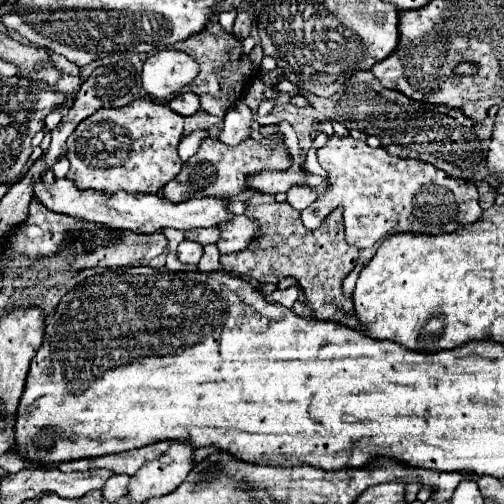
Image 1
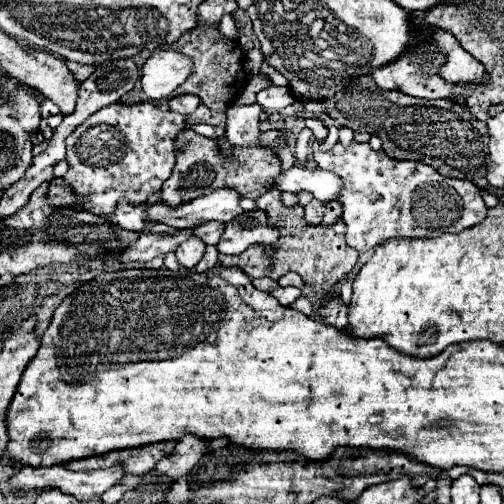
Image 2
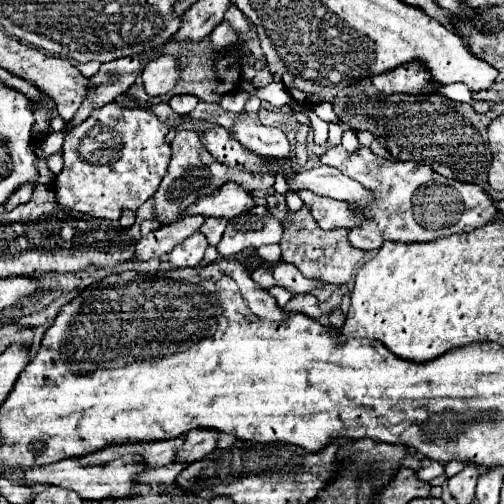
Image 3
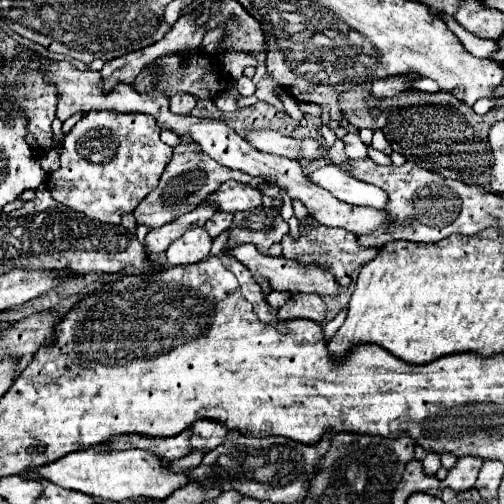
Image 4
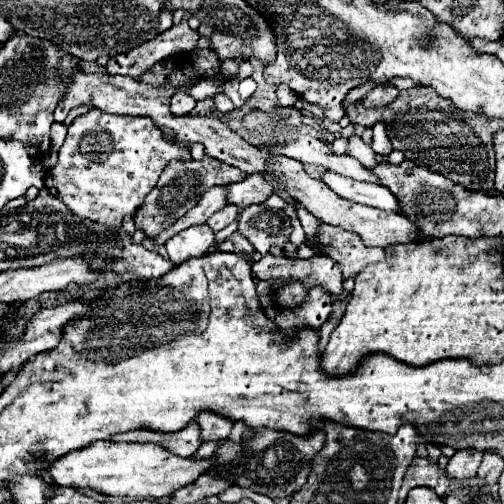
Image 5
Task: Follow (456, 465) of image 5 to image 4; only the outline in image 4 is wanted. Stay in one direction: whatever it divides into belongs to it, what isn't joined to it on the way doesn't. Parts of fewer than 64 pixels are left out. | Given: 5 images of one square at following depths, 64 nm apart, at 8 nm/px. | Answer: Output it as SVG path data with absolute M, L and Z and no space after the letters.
M460 456L454 464L452 470L448 470L448 476L442 481L442 489L449 487L458 492L470 490L476 482L478 470L484 460L474 458L474 456Z

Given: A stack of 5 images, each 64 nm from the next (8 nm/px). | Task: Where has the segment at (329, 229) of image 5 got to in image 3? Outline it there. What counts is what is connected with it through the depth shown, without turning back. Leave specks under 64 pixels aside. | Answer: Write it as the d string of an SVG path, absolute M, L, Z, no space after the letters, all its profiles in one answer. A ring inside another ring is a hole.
M282 194L268 196L268 210L284 222L284 238L280 242L282 248L282 260L294 262L298 270L308 278L318 278L330 284L342 284L344 280L350 280L354 268L364 260L366 252L358 250L348 240L348 230L336 228L336 230L322 230L316 220L312 220L312 214L304 206L300 212L286 212L286 200ZM286 214L290 216L290 222L286 220Z

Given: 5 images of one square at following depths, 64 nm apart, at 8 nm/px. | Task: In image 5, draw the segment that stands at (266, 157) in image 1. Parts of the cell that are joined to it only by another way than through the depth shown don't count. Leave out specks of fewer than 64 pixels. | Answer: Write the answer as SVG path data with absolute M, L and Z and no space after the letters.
M204 156L204 160L188 160L188 162L170 162L160 178L158 184L154 186L154 190L146 196L144 204L140 206L140 210L134 214L134 222L136 228L142 230L148 238L156 238L160 232L164 232L164 228L168 224L174 224L176 220L180 220L180 216L184 216L198 200L200 196L214 184L232 184L232 182L240 182L244 180L244 172L240 172L238 168L232 168L230 164L220 164L218 160L212 160L210 156Z

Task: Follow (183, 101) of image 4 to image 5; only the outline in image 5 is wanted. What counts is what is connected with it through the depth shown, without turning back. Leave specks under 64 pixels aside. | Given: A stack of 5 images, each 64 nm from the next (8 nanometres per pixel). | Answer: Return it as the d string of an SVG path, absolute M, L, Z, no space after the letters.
M176 92L170 100L170 110L176 114L176 116L184 116L184 114L190 114L192 108L196 106L196 100L186 94L186 92Z

